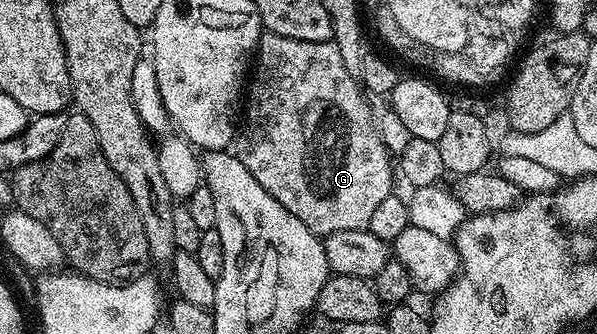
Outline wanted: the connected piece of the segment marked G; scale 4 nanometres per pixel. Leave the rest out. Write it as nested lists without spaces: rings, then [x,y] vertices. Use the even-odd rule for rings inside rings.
[[[269,33],[263,34],[259,39],[256,58],[252,63],[252,78],[248,83],[248,98],[244,103],[246,124],[243,127],[241,124],[240,138],[236,143],[236,154],[244,165],[244,169],[248,169],[248,173],[252,173],[252,177],[256,177],[256,181],[260,181],[260,185],[264,185],[264,189],[268,189],[268,193],[272,193],[272,197],[276,197],[276,201],[280,201],[280,205],[284,205],[284,209],[288,209],[288,213],[292,213],[292,217],[304,221],[304,225],[308,225],[310,232],[319,237],[345,231],[367,230],[372,221],[372,212],[380,205],[380,201],[384,201],[384,197],[388,197],[395,190],[396,169],[392,164],[392,156],[380,141],[372,115],[370,119],[370,107],[362,100],[362,95],[364,96],[364,91],[359,80],[348,73],[348,69],[344,69],[344,57],[340,57],[340,49],[332,41],[324,43],[296,41],[292,37],[280,37]]]

